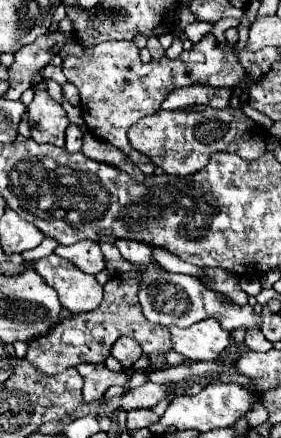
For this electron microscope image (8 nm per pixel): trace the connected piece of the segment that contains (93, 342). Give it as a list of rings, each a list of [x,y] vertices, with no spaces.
[[[114,273],[110,281],[104,285],[104,301],[96,311],[74,315],[72,319],[66,319],[58,323],[48,335],[40,339],[32,339],[28,343],[26,359],[38,367],[40,371],[48,375],[56,375],[68,367],[76,367],[78,363],[92,361],[102,363],[110,355],[110,347],[120,335],[128,335],[136,339],[142,347],[142,351],[150,357],[150,367],[164,365],[164,353],[172,349],[172,337],[168,327],[160,327],[154,323],[148,323],[142,317],[140,303],[138,303],[138,291],[140,291],[140,273]]]

